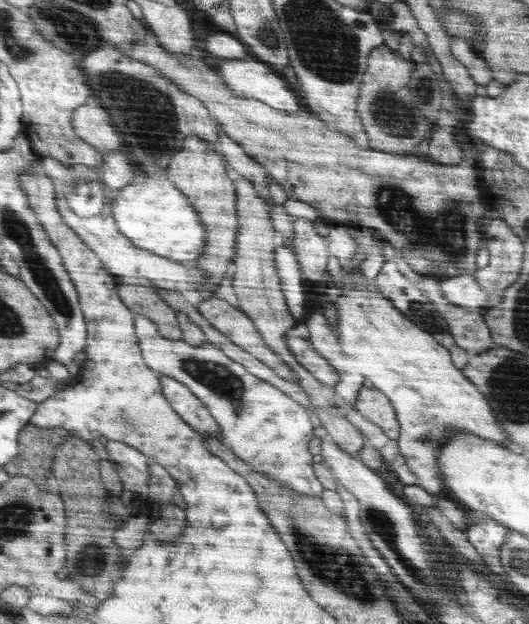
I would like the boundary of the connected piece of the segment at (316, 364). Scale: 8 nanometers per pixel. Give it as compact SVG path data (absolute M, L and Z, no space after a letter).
M284 335L286 344L288 345L289 351L297 362L307 371L313 373L321 383L325 385L335 385L337 383L337 371L321 357L314 346L307 338Z

